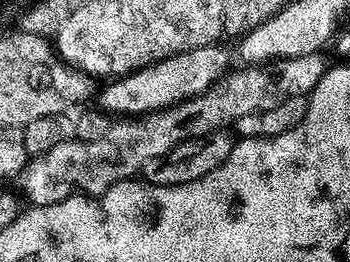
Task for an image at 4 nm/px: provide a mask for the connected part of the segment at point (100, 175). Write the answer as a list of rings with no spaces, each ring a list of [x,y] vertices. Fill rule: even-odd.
[[[314,52],[288,60],[243,66],[237,72],[231,70],[220,76],[209,90],[199,96],[163,108],[160,112],[149,112],[145,116],[123,118],[112,123],[109,134],[98,142],[64,138],[60,144],[53,146],[53,150],[28,159],[27,169],[21,177],[22,195],[27,195],[35,206],[56,204],[70,196],[100,196],[117,182],[138,177],[149,158],[161,158],[181,142],[230,129],[237,118],[245,114],[257,114],[289,98],[307,96],[324,74],[325,63],[320,58],[320,53]]]

